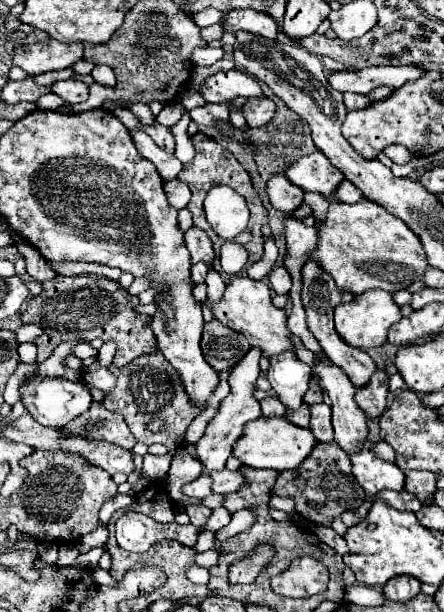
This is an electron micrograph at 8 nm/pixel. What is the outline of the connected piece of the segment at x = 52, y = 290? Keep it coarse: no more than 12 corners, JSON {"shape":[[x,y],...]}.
{"shape":[[105,277],[43,283],[19,315],[43,327],[37,363],[61,341],[117,343],[123,367],[157,349],[137,297]]}

